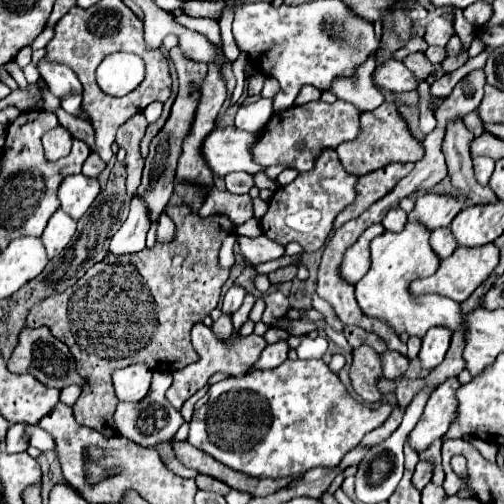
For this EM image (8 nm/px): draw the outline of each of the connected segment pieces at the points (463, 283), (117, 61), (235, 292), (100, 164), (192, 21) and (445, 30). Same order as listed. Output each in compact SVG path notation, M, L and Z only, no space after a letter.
M489 243L477 249L465 249L465 247L457 247L455 253L447 259L441 261L439 269L431 275L431 277L423 277L423 279L415 279L409 287L411 295L419 297L419 295L427 295L427 293L437 293L443 297L469 297L497 267L499 263L499 249Z
M113 53L103 59L97 69L99 87L115 97L127 95L133 91L145 77L143 59L133 53Z
M233 283L231 289L225 293L225 299L223 299L223 307L221 307L221 311L223 311L223 313L235 313L237 307L241 307L243 297L245 297L245 287L241 287L239 283Z
M91 153L89 157L87 157L87 161L83 163L83 173L87 175L87 177L99 177L101 175L101 171L105 169L105 161L101 161L95 153Z
M177 13L175 19L181 25L189 25L189 29L201 31L211 43L215 43L217 47L223 47L223 39L221 39L221 29L219 29L219 21L217 19L203 19L203 17L189 17L185 13Z
M437 17L437 19L433 19L433 21L427 25L427 29L425 29L425 41L427 41L429 45L445 47L447 41L449 41L449 37L451 37L453 33L455 33L455 31L453 31L453 23Z

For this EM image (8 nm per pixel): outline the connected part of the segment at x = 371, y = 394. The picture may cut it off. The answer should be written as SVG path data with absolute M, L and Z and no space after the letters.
M361 345L353 351L349 377L353 381L353 389L363 395L365 401L377 401L383 397L377 389L377 377L381 377L381 361L371 347Z

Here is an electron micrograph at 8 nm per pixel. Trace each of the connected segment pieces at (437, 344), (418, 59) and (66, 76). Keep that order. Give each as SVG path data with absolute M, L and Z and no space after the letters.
M433 327L427 331L427 335L423 337L423 345L419 351L419 359L421 359L421 367L425 371L435 369L443 359L445 353L449 349L449 341L451 341L451 331L445 327Z
M409 53L403 59L403 65L417 77L417 81L425 81L431 75L431 71L433 71L433 65L425 57L425 53Z
M42 59L38 63L38 69L42 78L49 83L49 89L55 97L61 99L67 95L83 95L83 85L69 67L53 65Z

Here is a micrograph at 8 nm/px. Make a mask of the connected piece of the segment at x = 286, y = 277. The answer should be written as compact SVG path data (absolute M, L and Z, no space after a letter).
M289 265L289 267L283 267L283 269L277 269L277 271L269 273L269 281L273 285L277 285L277 283L291 281L295 275L297 275L297 265Z

